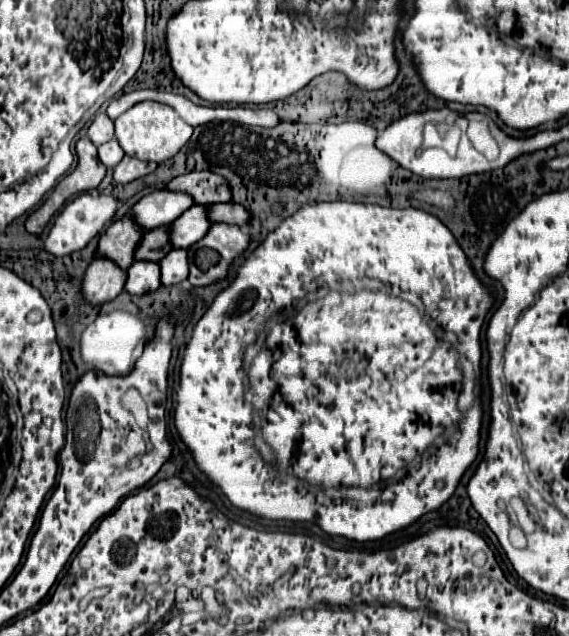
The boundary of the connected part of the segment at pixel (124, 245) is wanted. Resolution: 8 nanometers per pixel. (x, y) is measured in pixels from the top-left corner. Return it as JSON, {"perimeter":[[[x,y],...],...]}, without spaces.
{"perimeter":[[[128,215],[118,221],[112,221],[110,227],[100,235],[94,257],[108,257],[118,263],[120,269],[128,269],[134,263],[134,249],[140,237],[140,227]]]}

